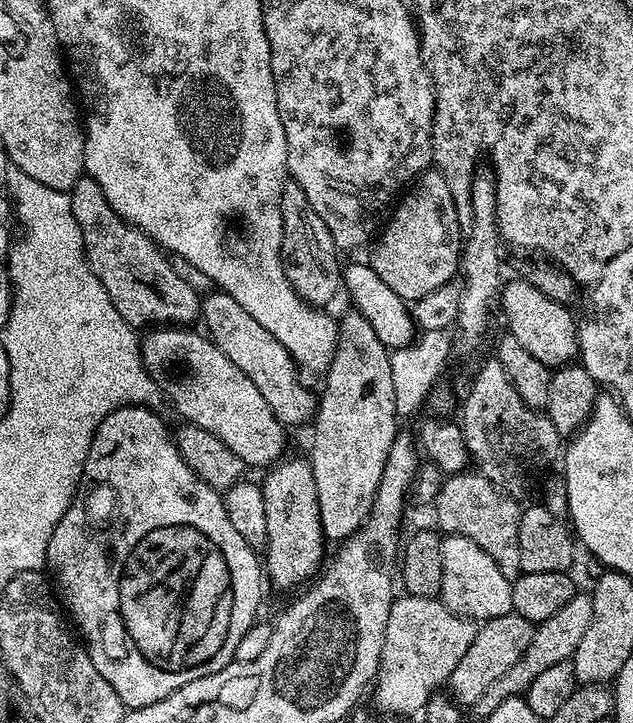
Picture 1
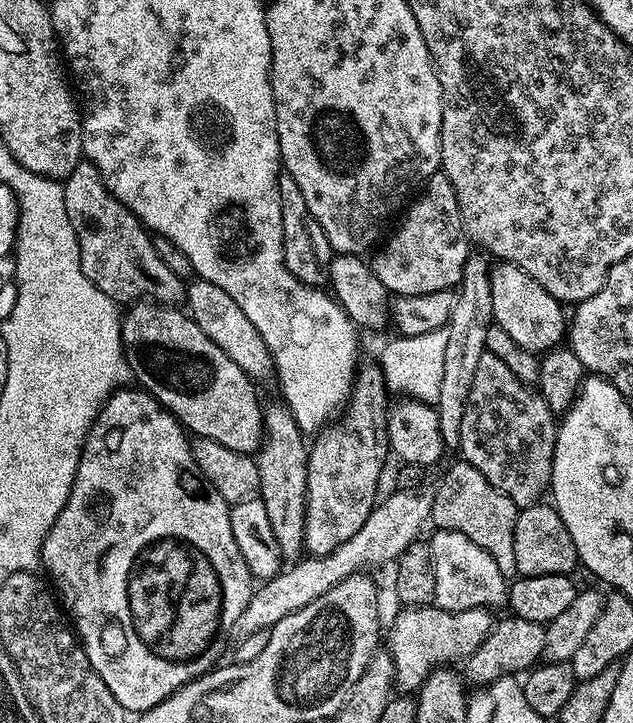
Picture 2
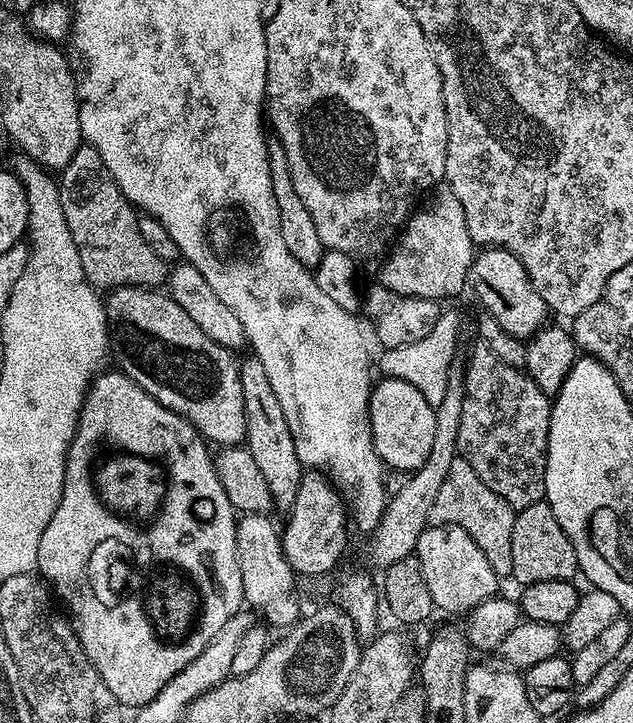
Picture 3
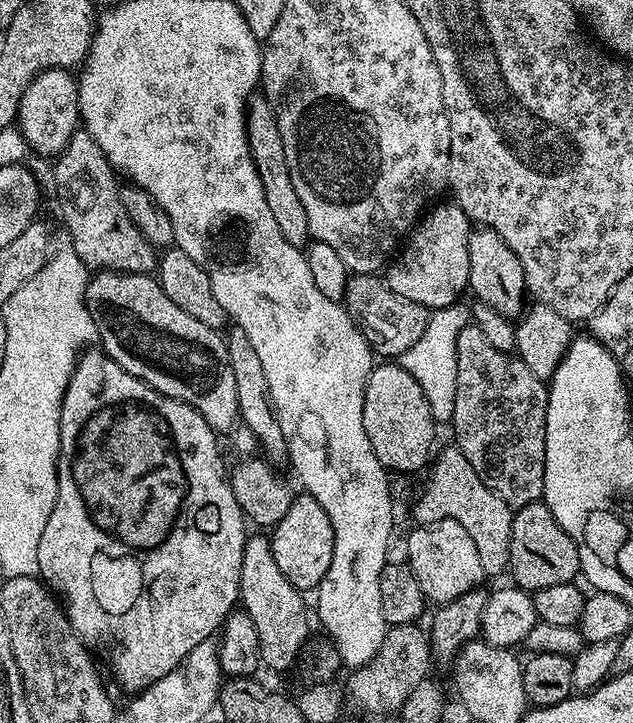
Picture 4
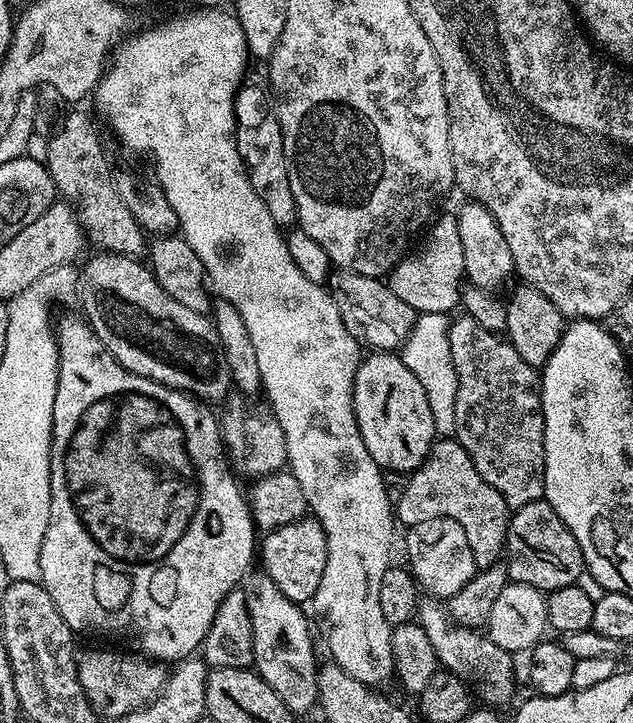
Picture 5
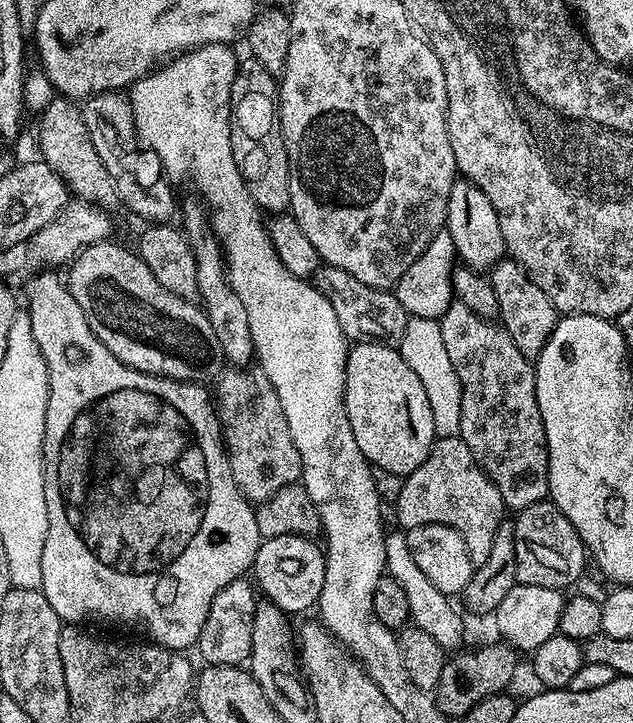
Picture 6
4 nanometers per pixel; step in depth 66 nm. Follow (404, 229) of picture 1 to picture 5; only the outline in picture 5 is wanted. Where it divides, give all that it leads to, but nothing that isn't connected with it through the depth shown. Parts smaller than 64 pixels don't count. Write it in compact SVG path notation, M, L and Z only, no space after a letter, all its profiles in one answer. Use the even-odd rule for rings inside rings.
M455 215L442 216L427 229L423 237L424 245L420 249L417 247L403 260L399 260L386 280L388 287L394 290L394 294L398 294L398 298L402 298L402 302L406 302L406 306L410 306L418 314L451 313L452 307L460 304L460 290L466 280L458 222Z

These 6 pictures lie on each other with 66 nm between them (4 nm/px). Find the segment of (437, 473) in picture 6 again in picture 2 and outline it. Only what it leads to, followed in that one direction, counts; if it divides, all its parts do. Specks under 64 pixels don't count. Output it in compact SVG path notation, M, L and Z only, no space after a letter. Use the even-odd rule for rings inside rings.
M457 462L452 464L444 472L444 477L440 480L440 485L434 488L436 497L432 503L431 523L437 529L458 530L458 534L466 534L470 542L475 542L477 546L482 546L490 558L498 565L498 570L506 578L516 576L514 566L514 522L516 521L517 507L506 494L494 490L474 466Z

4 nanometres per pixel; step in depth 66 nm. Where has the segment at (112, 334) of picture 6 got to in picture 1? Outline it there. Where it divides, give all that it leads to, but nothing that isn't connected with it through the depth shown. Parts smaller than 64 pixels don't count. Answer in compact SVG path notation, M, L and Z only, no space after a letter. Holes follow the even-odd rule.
M152 326L140 340L140 355L144 358L144 365L148 373L154 378L154 382L160 388L165 397L172 396L172 404L184 415L183 419L187 423L202 426L214 434L214 438L222 438L238 458L242 458L245 465L264 464L271 465L279 461L285 455L284 447L288 444L288 436L285 425L277 420L274 410L270 410L270 402L262 398L262 393L258 391L258 386L218 350L218 346L213 340L209 340L207 335L200 336L188 326Z

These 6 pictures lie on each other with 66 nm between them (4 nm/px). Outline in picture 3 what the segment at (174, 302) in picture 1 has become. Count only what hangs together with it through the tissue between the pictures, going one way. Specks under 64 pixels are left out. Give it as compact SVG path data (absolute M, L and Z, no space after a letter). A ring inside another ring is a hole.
M81 143L74 158L70 158L68 165L59 173L58 183L62 214L66 214L66 226L70 226L74 246L78 246L84 276L93 288L111 290L134 286L159 289L167 281L169 265L158 258L158 254L154 254L154 250L150 250L150 245L142 239L137 209L133 208L122 190L118 190L98 150Z

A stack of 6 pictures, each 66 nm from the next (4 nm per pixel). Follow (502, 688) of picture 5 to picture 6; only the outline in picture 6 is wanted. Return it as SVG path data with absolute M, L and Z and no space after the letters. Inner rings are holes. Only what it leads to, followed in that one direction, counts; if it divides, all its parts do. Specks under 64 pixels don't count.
M389 531L386 535L386 572L397 580L406 593L407 605L409 606L408 619L418 630L424 630L430 634L438 646L445 650L451 648L459 649L460 631L464 628L464 620L456 613L456 608L452 605L453 601L444 595L426 574L422 574L422 569L414 563L414 558L410 555L407 535L403 531Z

